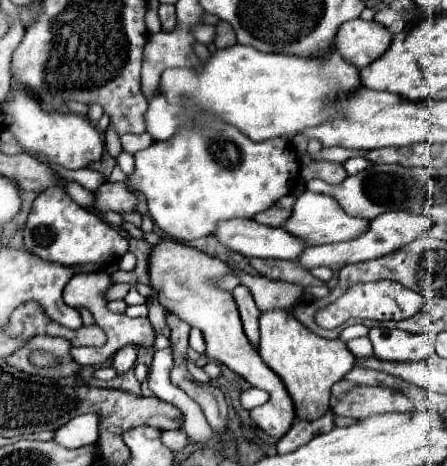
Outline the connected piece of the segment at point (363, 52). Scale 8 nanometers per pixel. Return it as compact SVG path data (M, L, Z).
M353 19L339 27L335 47L347 63L363 69L387 51L391 39L391 31L381 23Z

